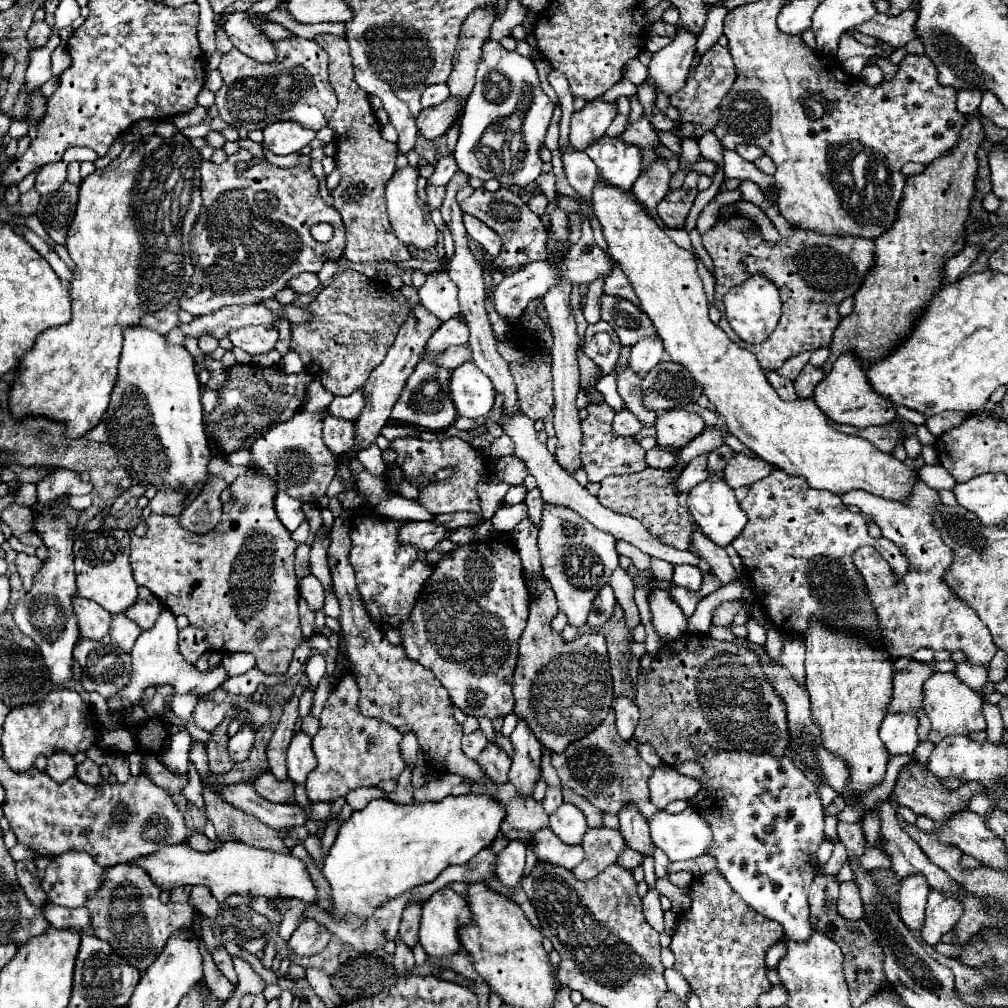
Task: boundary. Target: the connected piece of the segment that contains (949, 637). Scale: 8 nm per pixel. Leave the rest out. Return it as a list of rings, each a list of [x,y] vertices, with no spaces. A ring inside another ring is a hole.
[[[918,477],[914,489],[910,491],[910,497],[906,497],[906,503],[888,501],[872,493],[862,493],[862,489],[854,489],[854,493],[840,493],[838,497],[844,505],[860,507],[860,511],[882,529],[882,537],[894,541],[910,561],[908,575],[902,581],[896,581],[886,560],[873,547],[860,547],[852,555],[872,593],[872,603],[878,611],[890,655],[912,655],[920,647],[930,647],[934,651],[948,649],[950,653],[962,649],[968,661],[976,665],[988,665],[996,653],[990,631],[986,629],[986,625],[982,625],[978,613],[974,613],[974,609],[970,609],[960,597],[956,597],[956,593],[946,587],[944,581],[946,571],[954,561],[954,551],[942,541],[942,535],[938,533],[938,529],[934,529],[932,523],[942,505],[940,493],[930,489]]]

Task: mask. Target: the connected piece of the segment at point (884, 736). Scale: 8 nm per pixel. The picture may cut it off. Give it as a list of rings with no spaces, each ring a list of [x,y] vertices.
[[[888,713],[880,725],[880,739],[884,741],[890,755],[908,755],[918,745],[916,729],[916,715]]]

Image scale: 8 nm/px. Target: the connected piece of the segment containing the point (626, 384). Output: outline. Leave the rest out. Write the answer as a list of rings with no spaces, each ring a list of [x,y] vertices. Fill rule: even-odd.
[[[622,347],[618,363],[620,363],[620,371],[618,371],[618,393],[626,405],[626,409],[630,409],[644,427],[652,427],[650,423],[650,411],[644,409],[642,405],[642,389],[640,389],[640,377],[636,373],[632,373],[632,369],[628,369],[628,355],[630,355],[630,347]]]

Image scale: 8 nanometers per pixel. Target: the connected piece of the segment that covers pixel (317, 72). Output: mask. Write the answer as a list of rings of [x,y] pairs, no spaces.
[[[286,37],[272,41],[276,47],[276,61],[258,63],[246,57],[240,49],[222,55],[220,73],[224,77],[222,89],[216,93],[216,107],[220,117],[240,129],[264,129],[276,121],[296,121],[306,129],[318,131],[328,125],[338,101],[328,83],[328,57],[320,45],[302,37]]]

